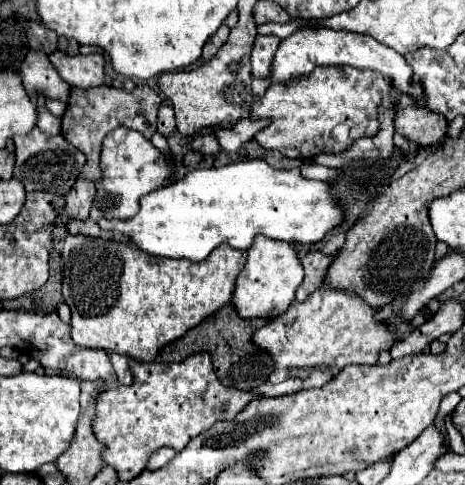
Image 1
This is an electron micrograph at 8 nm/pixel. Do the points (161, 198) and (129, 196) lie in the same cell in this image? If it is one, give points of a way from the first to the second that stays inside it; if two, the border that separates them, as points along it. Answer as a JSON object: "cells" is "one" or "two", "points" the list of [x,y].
{"cells":"two","points":[[99,223],[99,219],[102,218],[110,220],[132,219],[139,212],[141,197],[155,189],[170,185],[175,180]]}

